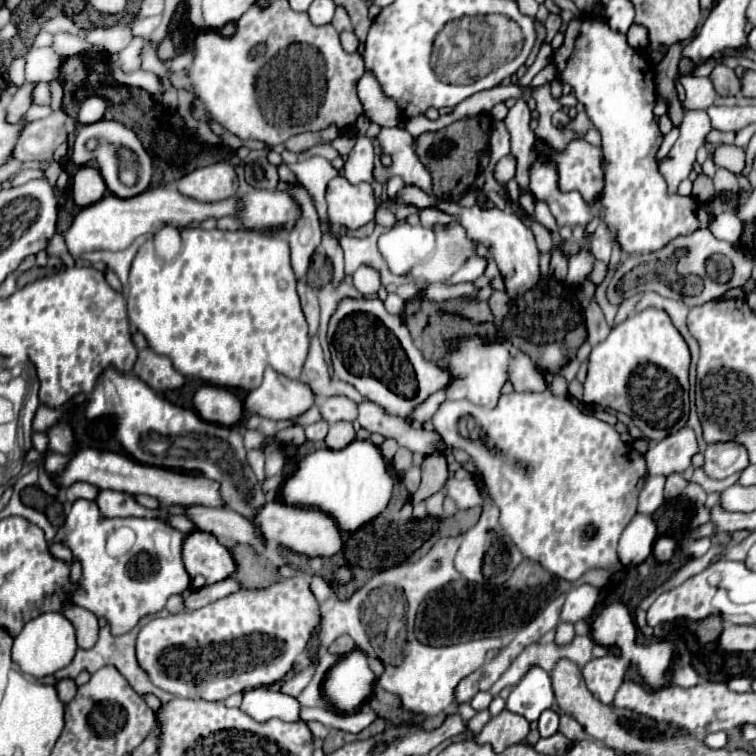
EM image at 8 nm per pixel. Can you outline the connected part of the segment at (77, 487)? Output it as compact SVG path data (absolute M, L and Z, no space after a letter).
M73 483L71 487L67 487L67 501L75 503L79 499L87 499L93 501L97 497L97 487L91 483Z

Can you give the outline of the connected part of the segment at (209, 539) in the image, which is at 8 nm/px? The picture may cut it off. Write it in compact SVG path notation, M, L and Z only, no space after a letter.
M205 531L187 535L183 545L183 561L187 573L191 575L193 591L219 583L237 571L233 553Z

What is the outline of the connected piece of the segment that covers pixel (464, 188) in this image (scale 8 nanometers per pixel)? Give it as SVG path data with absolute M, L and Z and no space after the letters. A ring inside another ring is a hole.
M479 115L479 117L467 117L455 121L441 131L423 133L415 139L417 159L427 167L427 171L433 177L433 193L437 199L459 201L473 187L473 181L479 173L477 153L489 145L489 133L491 133L491 117L485 115L483 119ZM455 131L463 131L463 139L459 139Z

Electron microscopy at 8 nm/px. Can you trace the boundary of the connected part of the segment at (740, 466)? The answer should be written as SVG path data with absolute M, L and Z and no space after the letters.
M735 441L711 443L705 449L705 473L713 479L725 479L733 473L743 471L749 465L747 449Z

